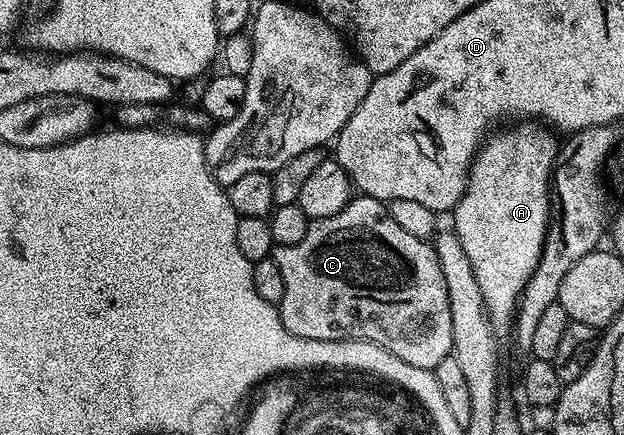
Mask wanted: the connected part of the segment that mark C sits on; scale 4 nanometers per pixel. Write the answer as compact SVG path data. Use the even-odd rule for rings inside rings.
M359 194L351 198L350 203L340 213L332 217L315 219L308 225L308 233L304 233L304 241L297 245L275 247L272 258L276 265L280 265L280 273L284 277L284 297L280 304L282 324L288 333L301 339L315 339L316 341L340 341L341 339L363 339L369 343L380 345L388 349L400 361L408 361L408 365L416 365L416 369L433 371L444 357L452 354L454 342L452 341L452 313L448 305L448 289L444 285L444 273L440 269L440 261L436 257L433 246L420 237L412 237L396 221L392 221L389 206L383 200L373 199L367 195Z

